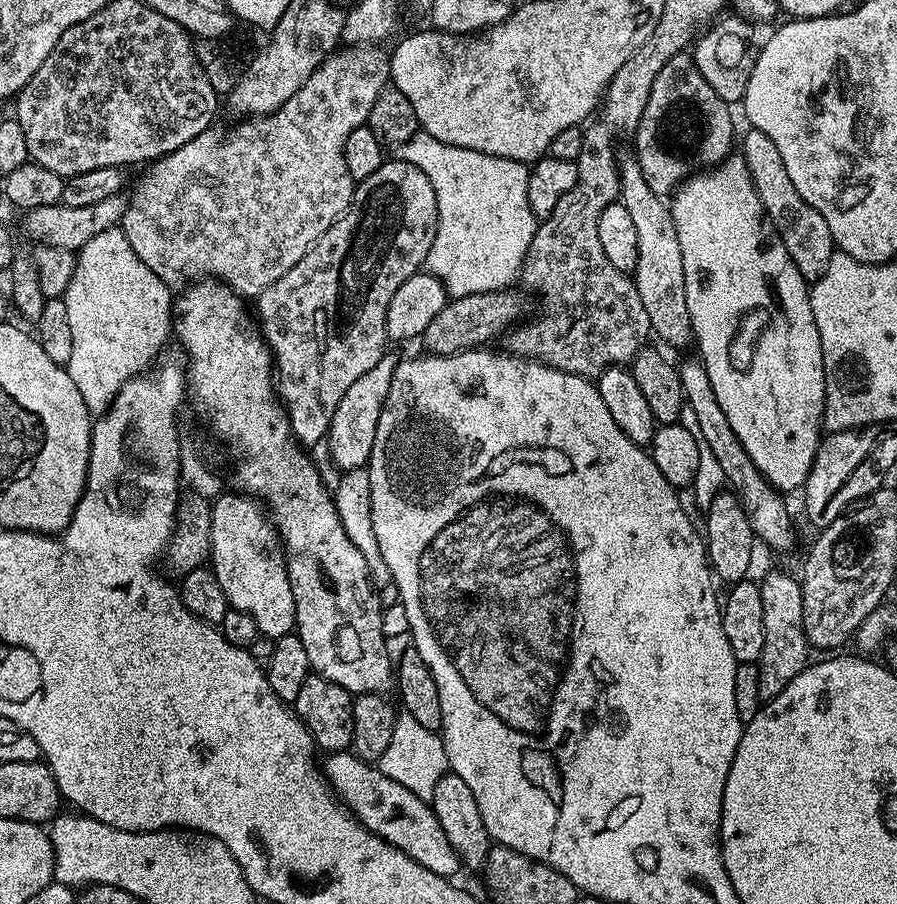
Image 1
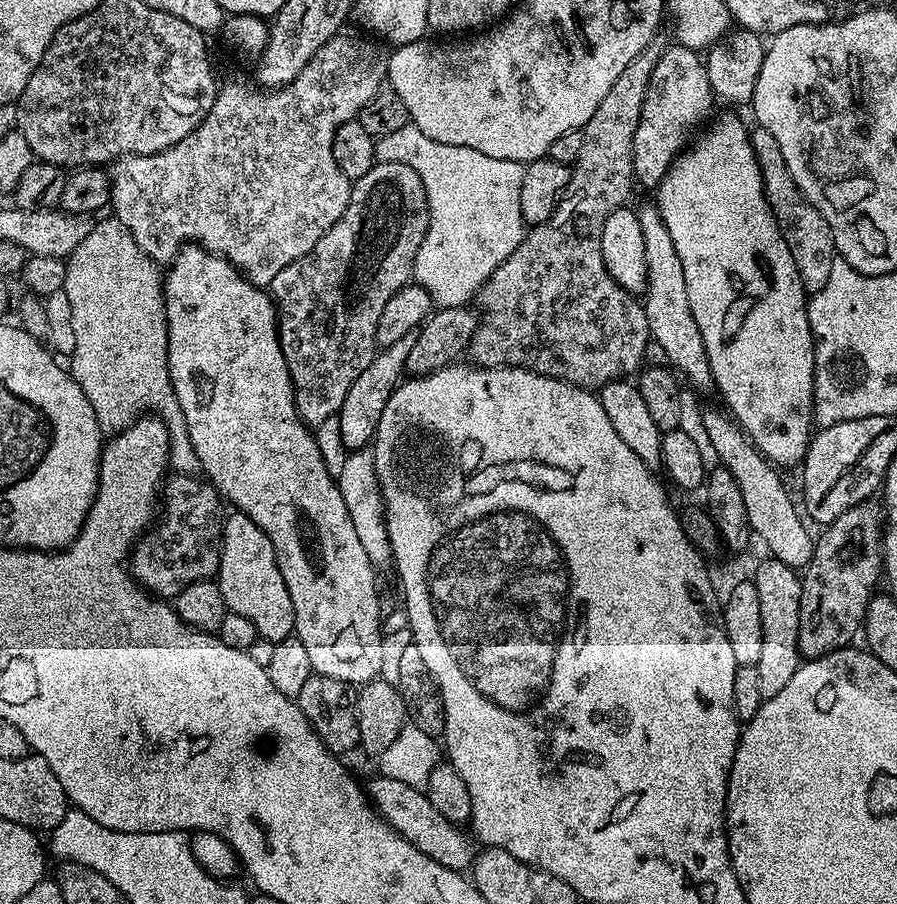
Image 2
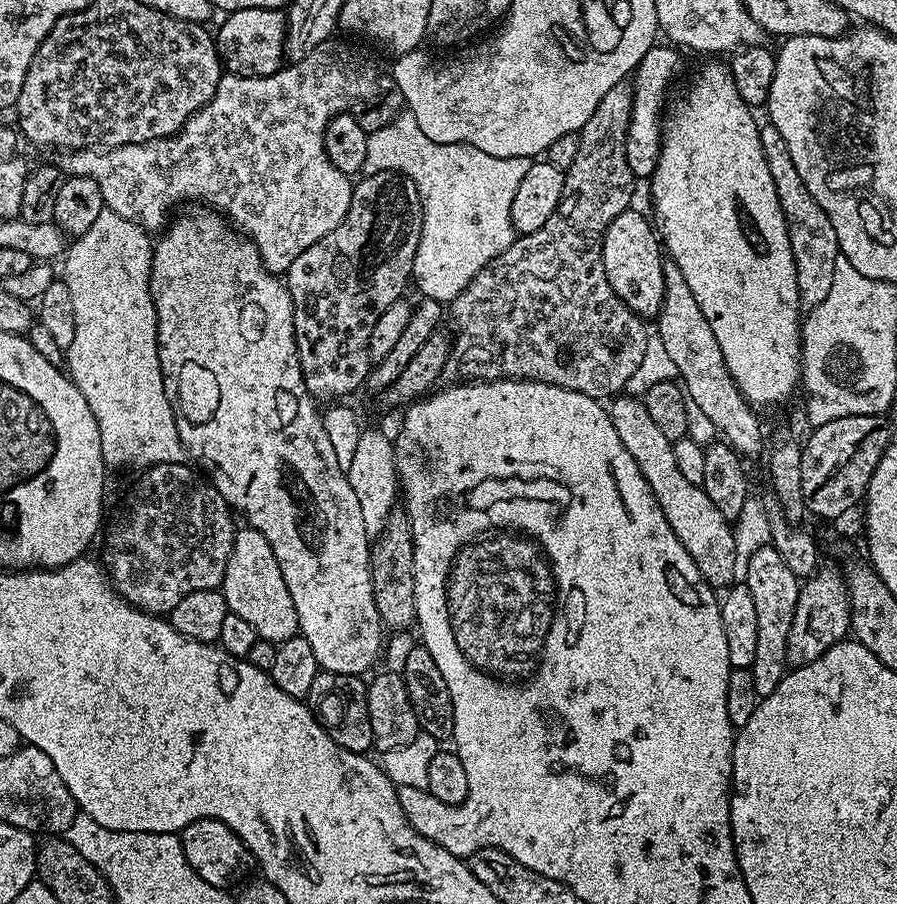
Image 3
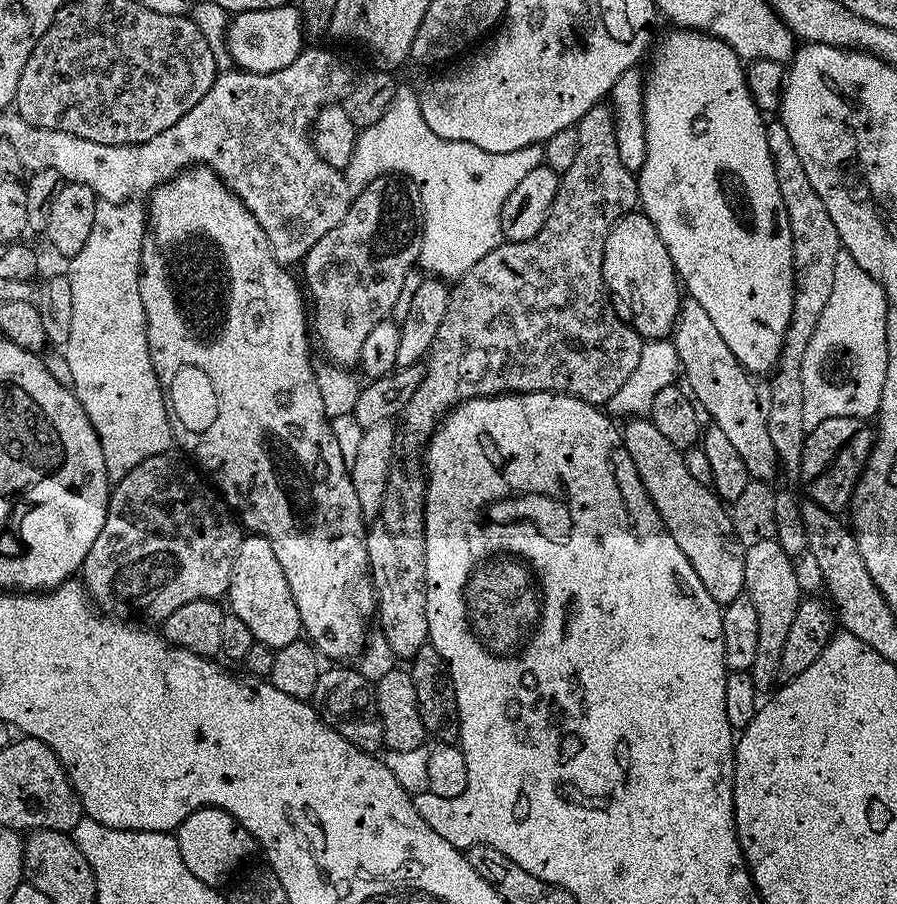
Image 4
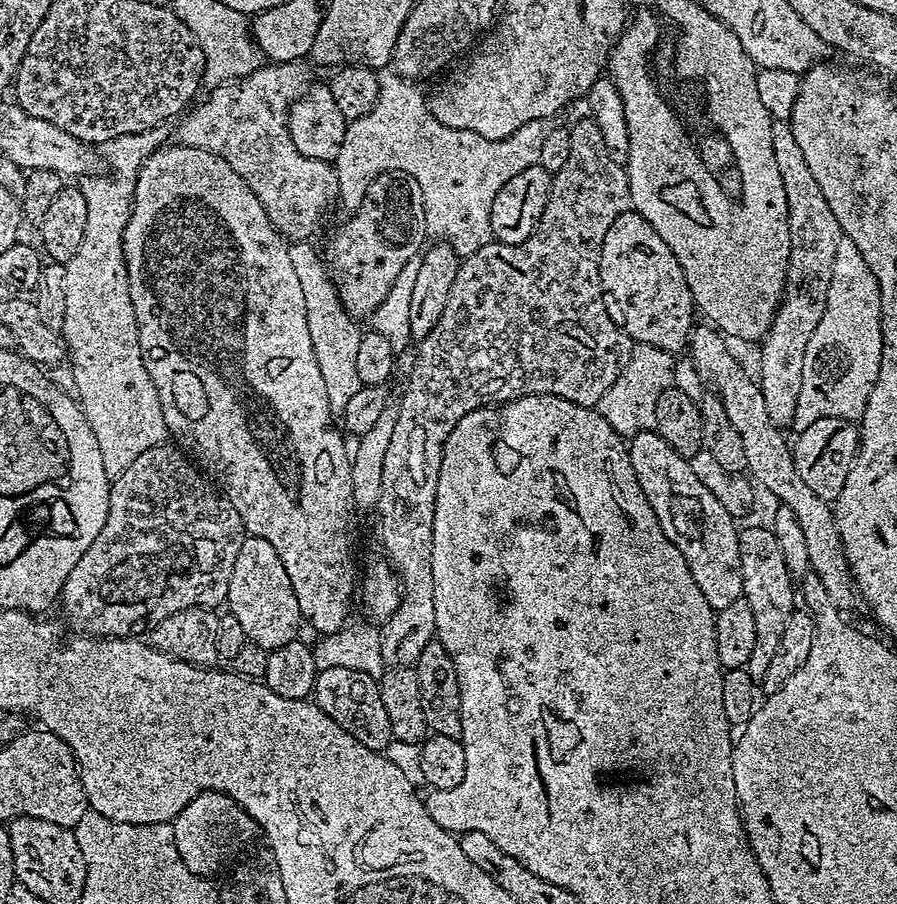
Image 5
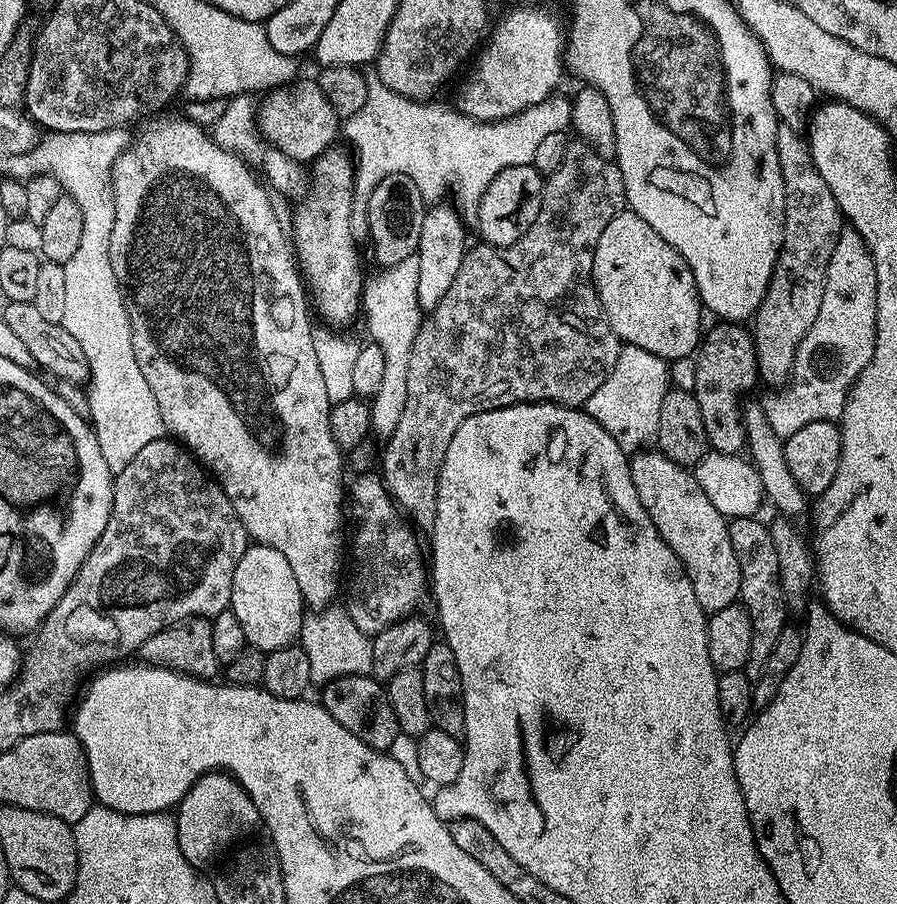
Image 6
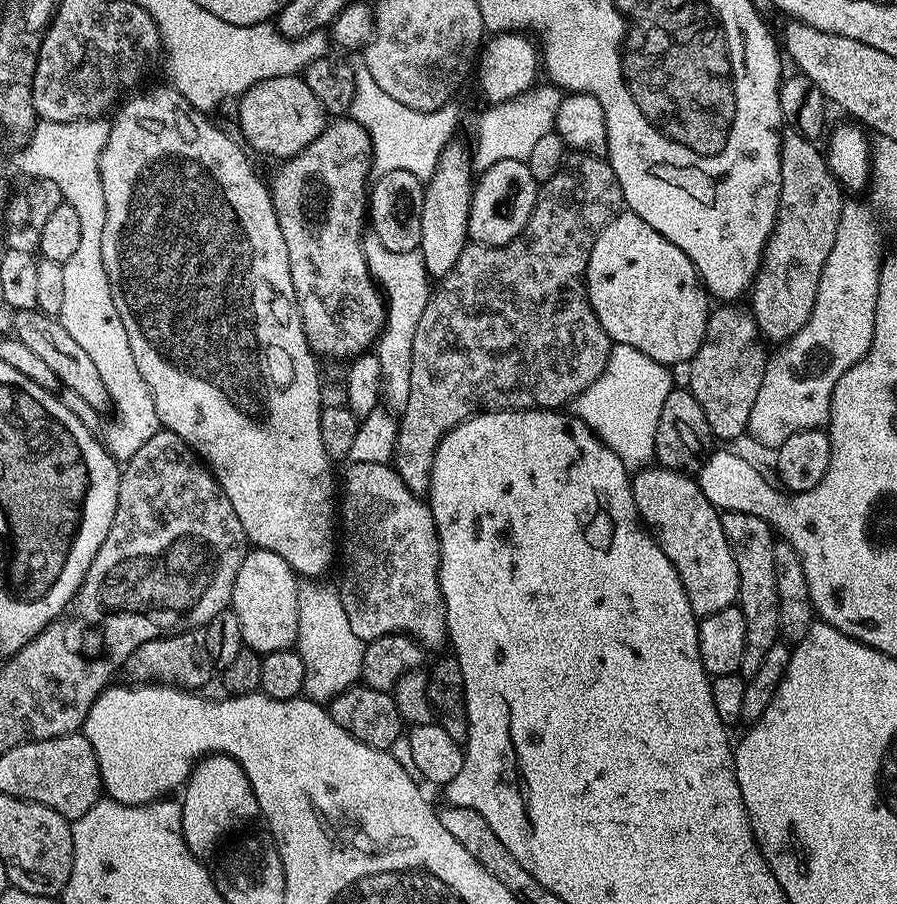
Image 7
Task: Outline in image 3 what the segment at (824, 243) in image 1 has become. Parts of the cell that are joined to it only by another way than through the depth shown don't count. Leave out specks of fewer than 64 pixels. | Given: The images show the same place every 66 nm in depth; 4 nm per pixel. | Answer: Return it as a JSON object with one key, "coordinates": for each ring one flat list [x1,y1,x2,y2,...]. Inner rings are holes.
{"coordinates":[[770,122,760,124,760,141,762,154,766,154,766,166,770,166,770,178,774,178,774,190,778,190,778,202,782,206,782,214,786,218,786,226,790,234,790,250,794,254,794,266,798,274,798,294,801,305,811,310,818,302,826,299,830,286,834,283,834,274,838,271,836,259,842,253,838,246,838,234,834,234,834,226,830,226,830,218,826,218,826,210,814,202,810,190,806,190,806,182,794,167,790,158,790,150,782,134]]}

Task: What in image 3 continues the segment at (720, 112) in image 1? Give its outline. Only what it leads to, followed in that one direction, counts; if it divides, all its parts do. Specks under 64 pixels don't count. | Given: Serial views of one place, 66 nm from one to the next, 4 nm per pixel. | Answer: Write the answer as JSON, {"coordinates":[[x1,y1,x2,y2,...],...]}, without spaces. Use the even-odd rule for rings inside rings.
{"coordinates":[[657,43,644,55,630,82,632,117,628,127,628,164,632,168,633,177,636,178,652,176,656,172,656,163,660,160,659,154,656,153,660,148,660,115,664,112,664,99,668,96,668,87,680,72,681,53,675,47,663,43]]}

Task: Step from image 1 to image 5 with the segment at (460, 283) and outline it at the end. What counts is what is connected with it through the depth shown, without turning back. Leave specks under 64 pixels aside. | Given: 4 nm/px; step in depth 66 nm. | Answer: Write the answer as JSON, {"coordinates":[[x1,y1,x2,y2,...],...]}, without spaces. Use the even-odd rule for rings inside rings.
{"coordinates":[[384,70,379,73,378,102,374,110,349,123,342,150,338,152,338,158,334,162,340,191,338,204,348,214,354,214,358,206,362,206,362,198,366,198,370,182,385,174,409,176,414,178,414,182,418,182,418,190,422,190,427,235,437,236,440,239,437,241,452,248,457,257,470,256,482,250,482,246,493,243,490,210,494,206,494,198,498,198,498,190,502,190,502,186,506,186,506,182,510,182,516,174,522,174,530,166,539,164,542,145,546,142,546,134,550,128,545,121,535,120,504,140,483,140,472,132,458,132,442,126,430,111,426,96,424,100,423,94,416,87,415,83,397,76,395,71]]}

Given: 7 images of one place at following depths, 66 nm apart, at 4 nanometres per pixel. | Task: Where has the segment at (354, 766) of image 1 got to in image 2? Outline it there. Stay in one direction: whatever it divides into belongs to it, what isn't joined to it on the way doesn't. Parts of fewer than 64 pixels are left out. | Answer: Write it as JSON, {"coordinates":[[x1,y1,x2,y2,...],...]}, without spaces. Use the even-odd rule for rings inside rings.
{"coordinates":[[381,774,374,775,372,785,367,785,366,791,376,809,384,820,398,834,402,834,422,854,434,858,442,866,463,873,474,859,474,847,463,836,457,825,450,823,430,802,430,798,419,788,412,788,394,777]]}

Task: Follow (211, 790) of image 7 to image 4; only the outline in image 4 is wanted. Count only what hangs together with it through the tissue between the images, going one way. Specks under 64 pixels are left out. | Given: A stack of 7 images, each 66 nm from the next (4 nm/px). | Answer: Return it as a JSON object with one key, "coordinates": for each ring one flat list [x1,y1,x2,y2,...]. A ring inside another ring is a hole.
{"coordinates":[[221,808,194,810,177,826,174,835,182,862,186,862,186,870,190,870,194,878,213,886,220,886,220,883,258,848,255,838,230,813]]}

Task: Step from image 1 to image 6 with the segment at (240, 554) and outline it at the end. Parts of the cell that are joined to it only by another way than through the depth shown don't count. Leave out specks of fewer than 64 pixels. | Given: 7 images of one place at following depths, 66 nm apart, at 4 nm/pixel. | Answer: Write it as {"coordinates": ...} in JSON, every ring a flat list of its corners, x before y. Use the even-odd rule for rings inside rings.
{"coordinates":[[253,543,244,551,242,558,238,558,238,566,234,566,230,610,238,622,242,622,245,641,265,654,299,641,306,605,302,590,298,590,298,581,294,579,286,558,282,558,278,550]]}

